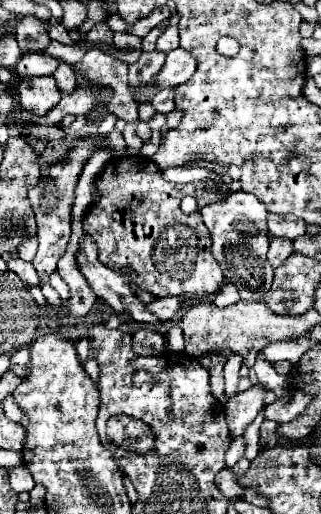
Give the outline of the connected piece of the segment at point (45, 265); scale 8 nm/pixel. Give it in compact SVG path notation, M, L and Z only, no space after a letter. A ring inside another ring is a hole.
M90 138L78 142L78 146L68 152L68 162L64 162L64 166L52 166L52 170L42 170L38 186L32 188L28 194L28 198L32 202L32 210L36 214L36 222L38 222L38 242L40 244L38 244L38 252L36 252L32 266L38 272L40 286L48 284L48 272L56 272L56 264L68 246L70 208L74 204L74 186L76 186L78 174L80 174L82 166L86 164L86 160L90 158L92 150L94 150L94 142Z

